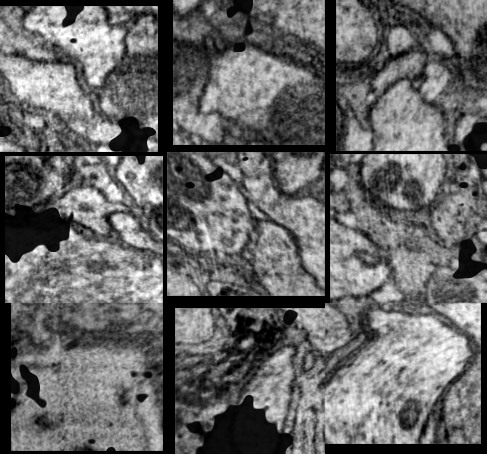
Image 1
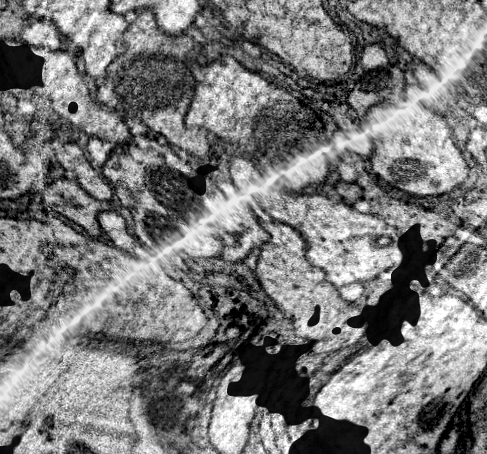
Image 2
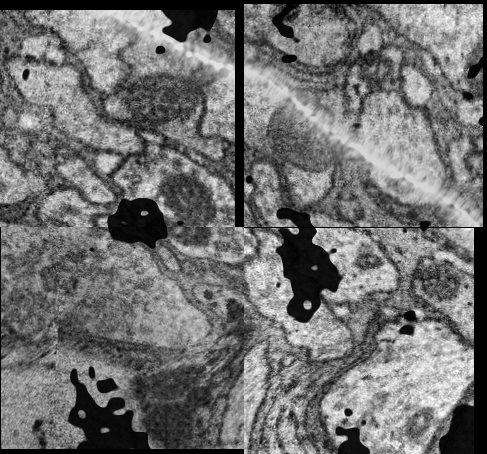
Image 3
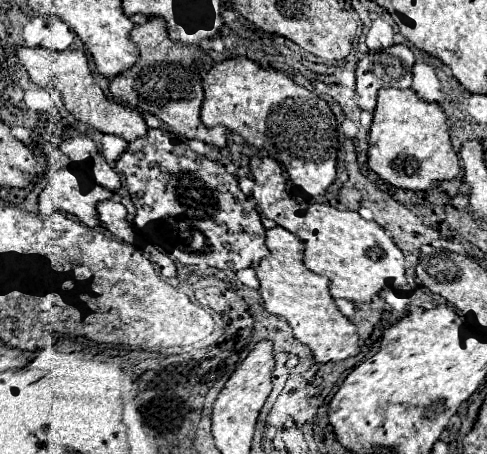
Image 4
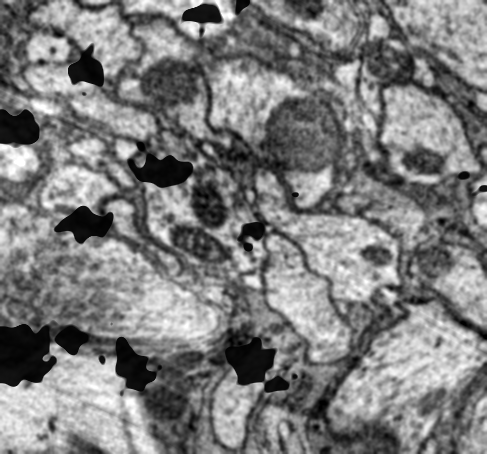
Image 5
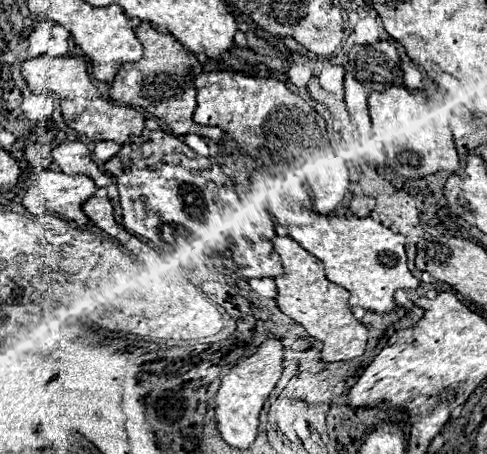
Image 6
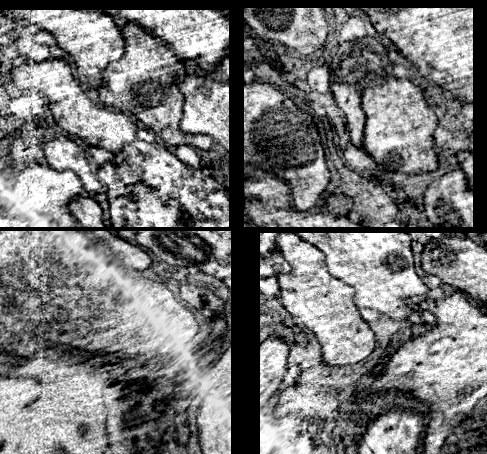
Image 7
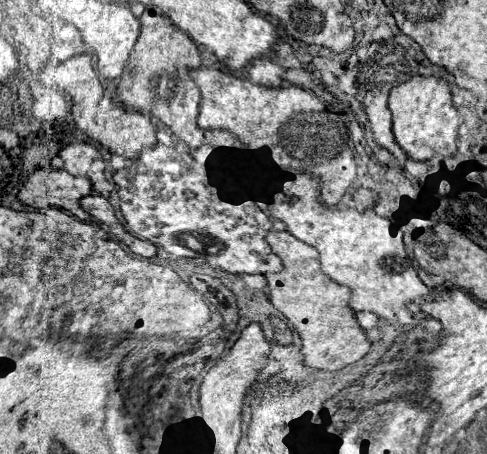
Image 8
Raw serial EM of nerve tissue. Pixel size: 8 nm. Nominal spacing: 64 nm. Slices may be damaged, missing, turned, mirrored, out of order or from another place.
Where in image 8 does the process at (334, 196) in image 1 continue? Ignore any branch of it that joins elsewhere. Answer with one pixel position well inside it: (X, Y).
(364, 199)

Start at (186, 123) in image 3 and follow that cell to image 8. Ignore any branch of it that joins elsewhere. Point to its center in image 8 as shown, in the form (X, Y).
(158, 71)

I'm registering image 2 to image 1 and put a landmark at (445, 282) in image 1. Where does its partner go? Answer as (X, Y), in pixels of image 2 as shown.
(456, 254)

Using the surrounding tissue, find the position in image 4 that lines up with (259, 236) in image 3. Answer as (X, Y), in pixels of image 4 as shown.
(267, 232)

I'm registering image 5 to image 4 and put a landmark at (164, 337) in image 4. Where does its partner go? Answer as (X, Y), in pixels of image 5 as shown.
(168, 331)

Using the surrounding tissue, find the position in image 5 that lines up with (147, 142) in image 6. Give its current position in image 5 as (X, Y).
(169, 148)

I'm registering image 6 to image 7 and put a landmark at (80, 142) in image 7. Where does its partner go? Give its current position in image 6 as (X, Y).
(90, 140)

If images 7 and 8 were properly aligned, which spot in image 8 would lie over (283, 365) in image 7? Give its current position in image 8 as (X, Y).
(265, 362)

